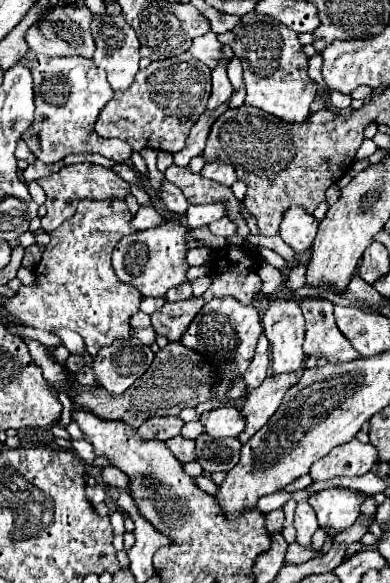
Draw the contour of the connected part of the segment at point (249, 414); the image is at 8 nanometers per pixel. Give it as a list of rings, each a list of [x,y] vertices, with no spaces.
[[[302,372],[296,374],[278,374],[278,376],[268,376],[254,392],[250,392],[244,400],[242,406],[242,418],[246,422],[246,428],[240,432],[238,440],[246,444],[278,410],[284,394],[288,388],[292,388],[300,380]]]

